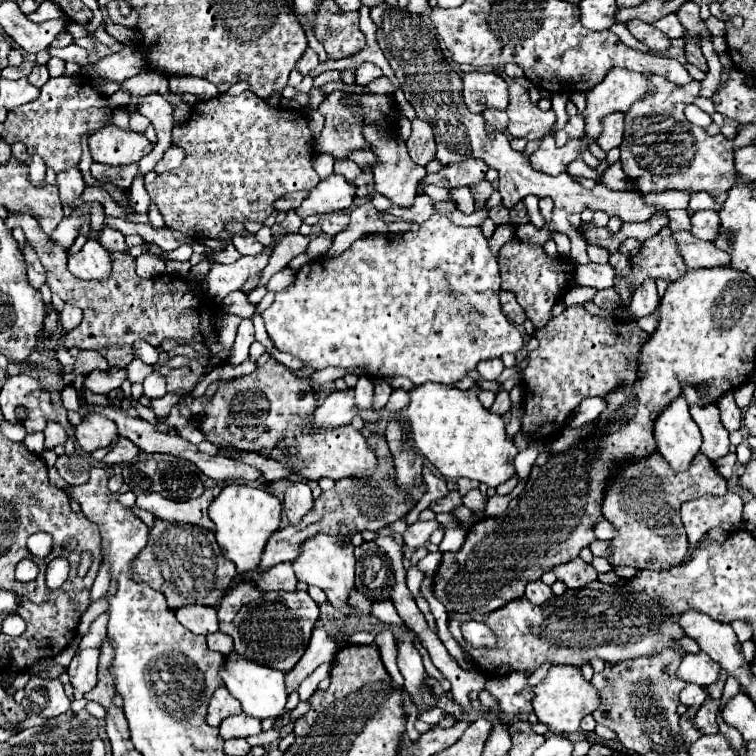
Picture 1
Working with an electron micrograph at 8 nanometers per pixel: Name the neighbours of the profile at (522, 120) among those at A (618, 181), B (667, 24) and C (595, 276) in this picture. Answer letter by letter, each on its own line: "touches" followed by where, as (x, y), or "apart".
A: apart
B: apart
C: apart

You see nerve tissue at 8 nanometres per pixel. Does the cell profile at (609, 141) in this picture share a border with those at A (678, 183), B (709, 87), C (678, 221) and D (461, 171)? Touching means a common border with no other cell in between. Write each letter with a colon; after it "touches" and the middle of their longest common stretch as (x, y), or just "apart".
A: touches (623, 129)
B: apart
C: apart
D: apart

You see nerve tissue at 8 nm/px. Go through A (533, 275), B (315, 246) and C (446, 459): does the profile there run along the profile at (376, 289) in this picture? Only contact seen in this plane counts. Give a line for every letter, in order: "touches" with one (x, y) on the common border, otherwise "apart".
A: touches (499, 272)
B: touches (317, 256)
C: touches (435, 382)

